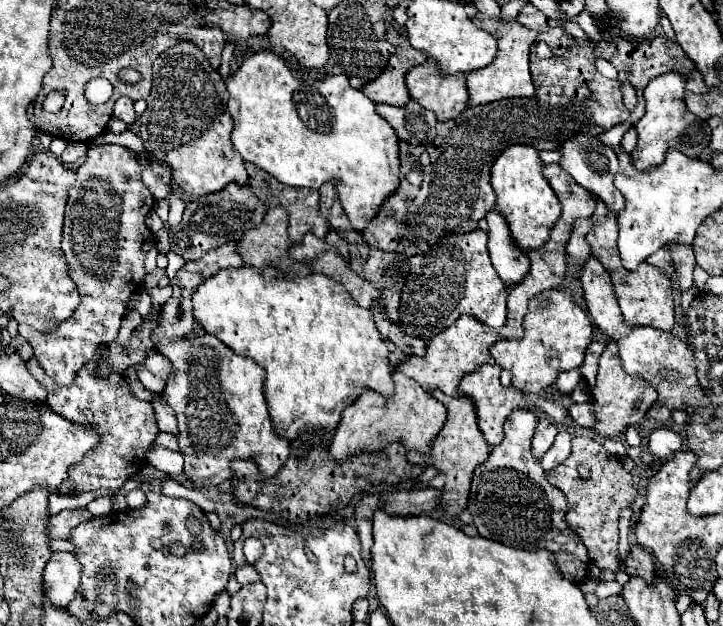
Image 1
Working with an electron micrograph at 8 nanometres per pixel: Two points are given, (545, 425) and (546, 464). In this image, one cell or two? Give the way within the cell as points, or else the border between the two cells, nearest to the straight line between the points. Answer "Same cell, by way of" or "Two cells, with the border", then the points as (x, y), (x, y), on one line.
Two cells, with the border (540, 461), (541, 458), (543, 458), (543, 456), (545, 455), (545, 452), (547, 452), (547, 450), (550, 450), (551, 446), (553, 446), (559, 428)

